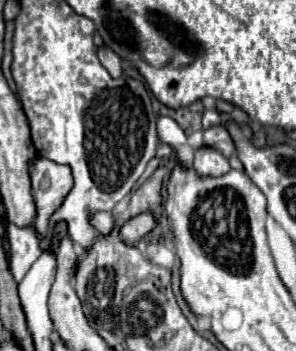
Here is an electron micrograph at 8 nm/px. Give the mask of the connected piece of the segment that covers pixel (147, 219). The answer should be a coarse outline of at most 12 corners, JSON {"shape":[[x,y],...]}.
{"shape":[[139,215],[119,227],[127,245],[149,235],[155,227],[151,215]]}

